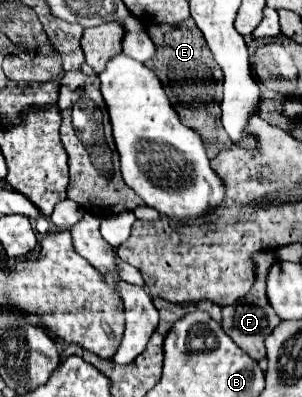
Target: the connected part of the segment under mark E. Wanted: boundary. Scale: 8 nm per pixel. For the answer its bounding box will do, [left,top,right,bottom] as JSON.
[148,18,232,158]

